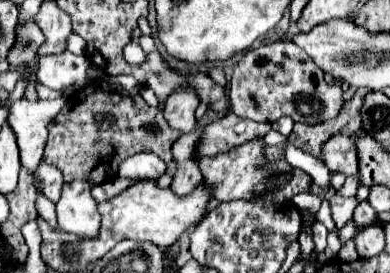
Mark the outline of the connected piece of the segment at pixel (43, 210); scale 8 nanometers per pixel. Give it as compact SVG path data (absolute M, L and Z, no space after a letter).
M37 189L37 201L35 201L35 207L37 207L37 215L43 217L51 229L57 229L57 215L55 215L55 203L51 199L47 199L39 189Z

